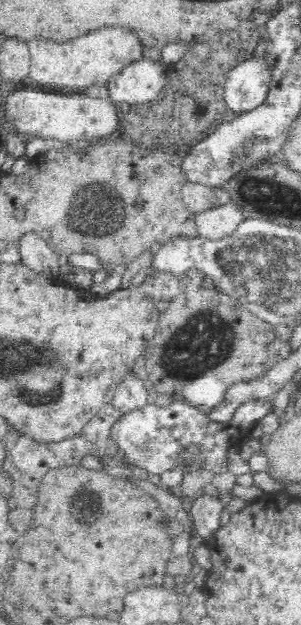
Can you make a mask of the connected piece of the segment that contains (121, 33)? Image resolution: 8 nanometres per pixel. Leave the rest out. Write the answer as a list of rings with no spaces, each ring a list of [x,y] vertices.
[[[102,28],[96,32],[90,32],[88,36],[72,38],[66,42],[56,42],[54,38],[44,38],[35,36],[28,40],[30,42],[30,52],[32,52],[32,66],[30,66],[30,76],[38,86],[50,86],[50,88],[90,88],[98,83],[108,84],[109,80],[124,66],[130,62],[128,60],[138,60],[143,56],[143,46],[140,46],[138,38],[126,30],[126,28]]]

